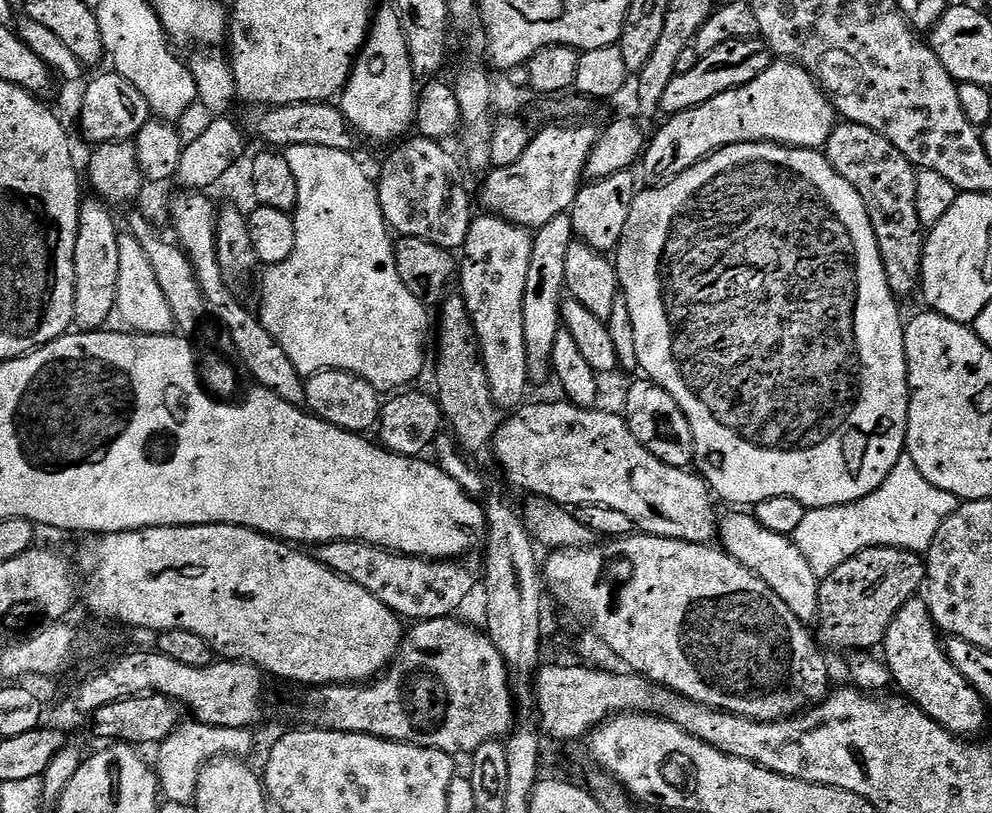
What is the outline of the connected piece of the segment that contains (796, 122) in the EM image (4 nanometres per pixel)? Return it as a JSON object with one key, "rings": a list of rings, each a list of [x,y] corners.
{"rings":[[[777,59],[754,82],[726,90],[716,100],[702,102],[702,106],[669,116],[663,122],[653,136],[651,133],[642,157],[644,176],[656,186],[713,156],[719,148],[735,144],[764,142],[789,148],[823,149],[836,128],[838,113],[823,88],[801,64]]]}

